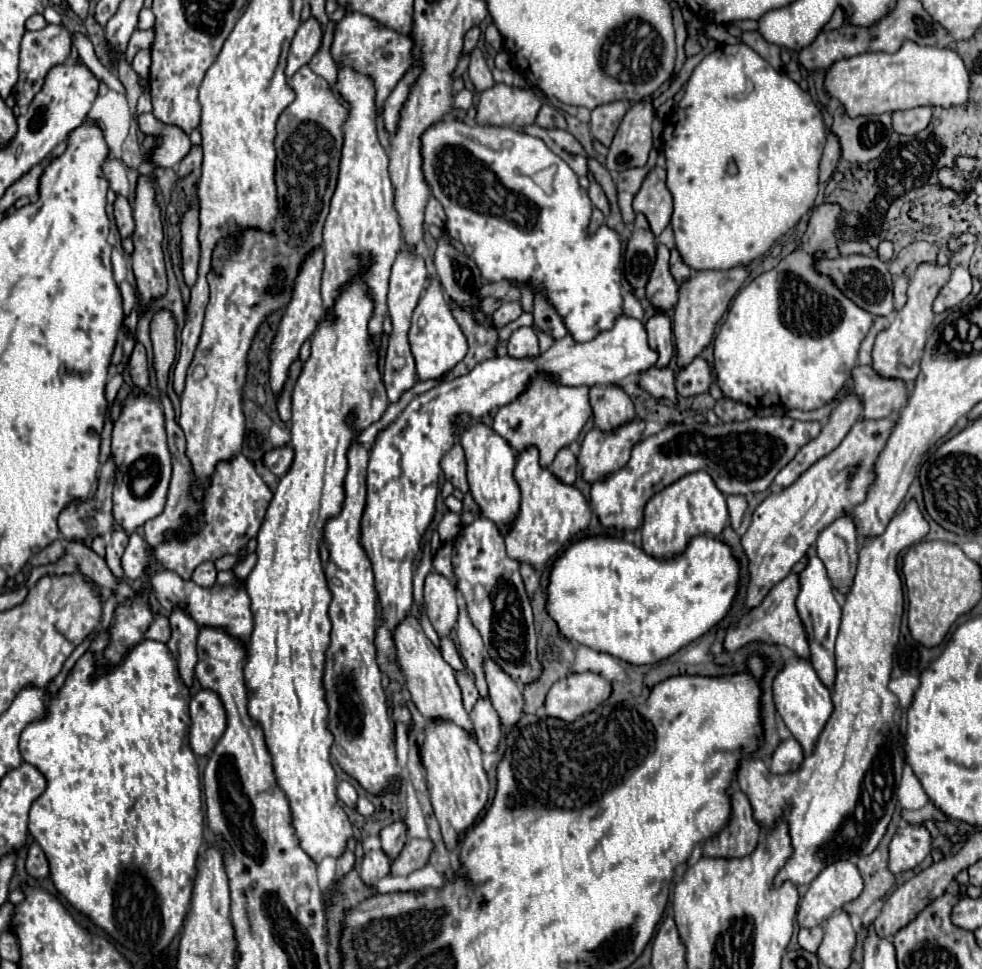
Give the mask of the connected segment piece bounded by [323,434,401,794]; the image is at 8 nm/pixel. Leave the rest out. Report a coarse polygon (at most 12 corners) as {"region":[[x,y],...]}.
{"region":[[347,450],[323,528],[333,602],[331,756],[367,792],[399,790],[375,660],[377,594],[361,548],[369,450]]}

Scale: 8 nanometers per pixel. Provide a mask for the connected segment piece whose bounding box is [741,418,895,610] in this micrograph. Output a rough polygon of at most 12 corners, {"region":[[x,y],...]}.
{"region":[[857,420],[757,506],[741,536],[747,610],[851,516],[895,422]]}

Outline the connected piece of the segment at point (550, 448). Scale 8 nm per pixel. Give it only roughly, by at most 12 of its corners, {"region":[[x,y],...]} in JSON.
{"region":[[539,374],[497,410],[493,430],[541,468],[577,440],[589,388]]}

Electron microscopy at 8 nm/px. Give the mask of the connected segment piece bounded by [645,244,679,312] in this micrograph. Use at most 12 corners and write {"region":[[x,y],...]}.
{"region":[[657,244],[657,260],[645,298],[659,312],[677,304],[669,272],[669,248]]}

